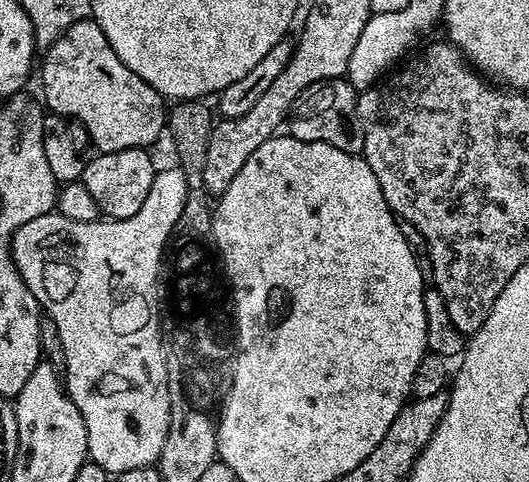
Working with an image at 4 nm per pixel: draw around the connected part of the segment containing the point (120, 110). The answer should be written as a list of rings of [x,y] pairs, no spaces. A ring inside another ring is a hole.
[[[87,18],[74,22],[43,54],[44,65],[41,68],[39,65],[38,76],[40,72],[40,80],[44,83],[42,100],[47,111],[73,121],[76,119],[88,131],[97,153],[117,152],[127,148],[147,149],[152,146],[148,144],[154,143],[162,136],[166,128],[165,97],[155,92],[145,80],[138,78],[138,74],[134,74],[124,65],[122,58],[114,54],[110,42],[106,42],[106,34],[102,34],[95,20]]]

